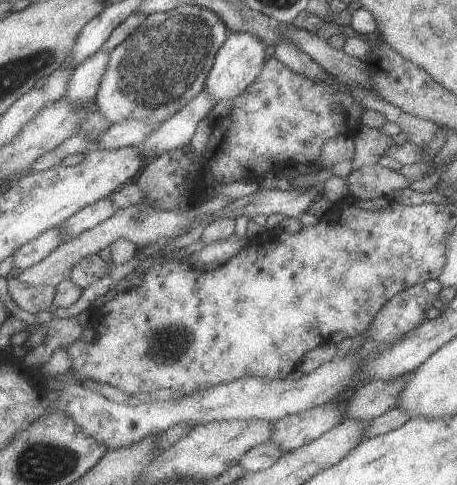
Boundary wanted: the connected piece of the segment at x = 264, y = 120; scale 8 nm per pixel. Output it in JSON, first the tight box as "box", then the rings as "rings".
{"box":[136,53,364,211],"rings":[[[272,53],[266,61],[264,70],[260,72],[260,78],[256,78],[256,82],[252,82],[239,97],[233,99],[231,111],[225,117],[216,118],[211,122],[212,134],[202,155],[193,156],[189,151],[190,144],[186,144],[178,150],[161,152],[158,158],[150,161],[140,172],[136,181],[146,194],[144,204],[165,211],[190,210],[204,203],[204,198],[218,184],[224,186],[254,176],[261,182],[265,174],[281,177],[284,176],[284,172],[297,164],[315,166],[322,156],[322,148],[328,139],[342,133],[353,137],[356,135],[362,125],[364,109],[354,98],[348,85],[330,79],[326,82],[316,82],[306,74],[292,70]]]}

